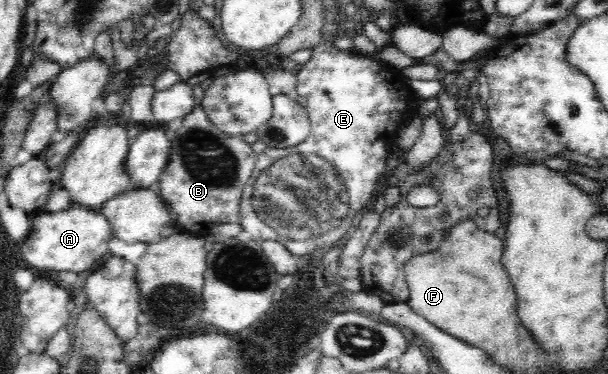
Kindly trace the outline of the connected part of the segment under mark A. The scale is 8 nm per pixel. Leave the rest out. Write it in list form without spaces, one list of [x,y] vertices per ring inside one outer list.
[[[72,203],[68,211],[54,215],[43,212],[37,216],[20,251],[22,259],[38,271],[72,271],[79,275],[108,253],[108,242],[112,238],[111,227],[101,212]]]

